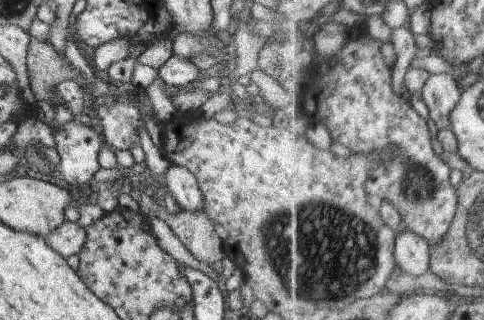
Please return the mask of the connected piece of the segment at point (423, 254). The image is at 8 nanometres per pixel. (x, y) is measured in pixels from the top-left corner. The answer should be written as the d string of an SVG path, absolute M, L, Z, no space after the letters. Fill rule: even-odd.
M403 230L396 236L396 261L398 267L414 276L421 276L429 270L431 262L431 250L425 237L413 232Z

